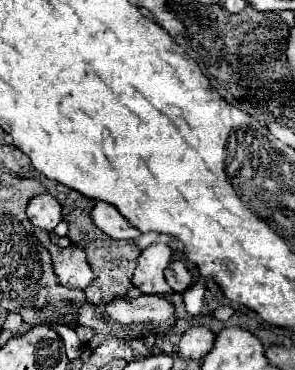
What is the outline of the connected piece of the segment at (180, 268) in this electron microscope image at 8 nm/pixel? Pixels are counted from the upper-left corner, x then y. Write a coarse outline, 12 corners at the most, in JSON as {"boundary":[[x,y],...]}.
{"boundary":[[171,262],[165,280],[173,292],[191,286],[191,272],[185,262]]}

